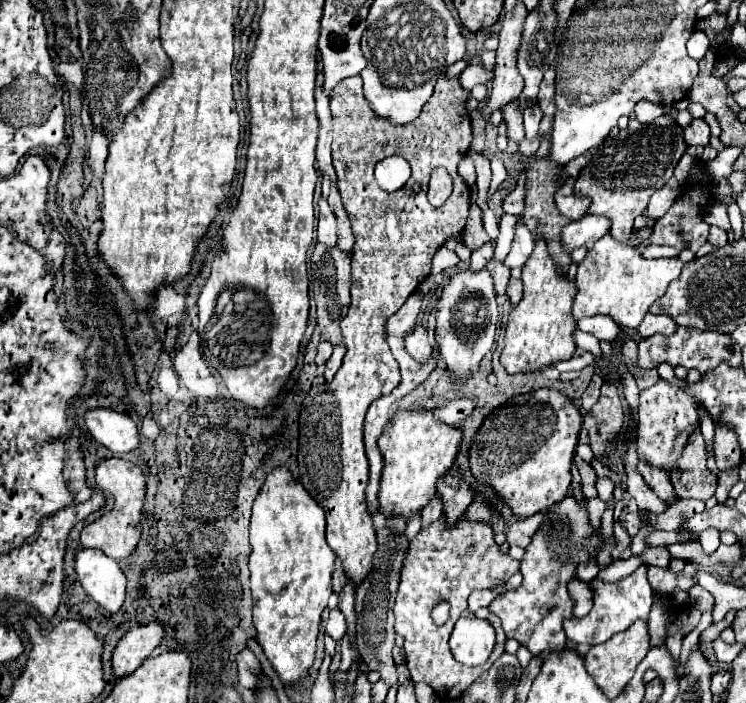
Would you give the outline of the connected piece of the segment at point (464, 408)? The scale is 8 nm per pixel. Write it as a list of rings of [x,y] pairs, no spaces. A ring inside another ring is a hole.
[[[458,398],[454,402],[448,402],[444,408],[436,410],[436,414],[448,424],[458,424],[458,422],[464,422],[470,416],[470,412],[474,412],[476,406],[478,402],[474,398]]]

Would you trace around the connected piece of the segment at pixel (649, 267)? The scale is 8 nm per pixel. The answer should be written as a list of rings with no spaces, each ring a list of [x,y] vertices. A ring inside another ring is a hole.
[[[640,228],[632,232],[632,238],[628,238],[626,242],[618,242],[614,240],[610,234],[600,238],[596,242],[594,248],[588,250],[586,258],[578,264],[578,274],[576,274],[576,284],[578,284],[578,294],[574,300],[574,318],[586,318],[586,316],[596,316],[596,314],[606,314],[610,316],[620,328],[638,328],[638,324],[642,322],[642,318],[648,314],[650,306],[666,292],[666,286],[676,280],[680,276],[682,270],[682,260],[680,258],[644,258],[642,254],[636,252],[636,246],[644,240],[650,238],[652,228]]]

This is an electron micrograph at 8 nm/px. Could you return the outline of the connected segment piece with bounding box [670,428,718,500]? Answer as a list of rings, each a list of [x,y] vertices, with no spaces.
[[[700,428],[694,430],[694,438],[684,446],[682,458],[670,470],[670,482],[680,498],[708,500],[714,496],[718,476],[706,468],[706,448]]]

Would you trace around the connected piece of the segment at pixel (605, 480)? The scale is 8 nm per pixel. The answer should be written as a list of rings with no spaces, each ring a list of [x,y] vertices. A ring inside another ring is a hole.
[[[608,477],[597,478],[595,482],[596,490],[598,490],[598,496],[606,502],[608,498],[612,498],[612,490],[614,490],[615,484]]]

